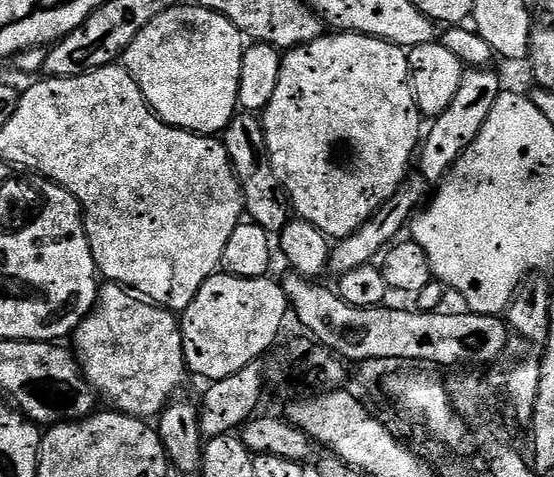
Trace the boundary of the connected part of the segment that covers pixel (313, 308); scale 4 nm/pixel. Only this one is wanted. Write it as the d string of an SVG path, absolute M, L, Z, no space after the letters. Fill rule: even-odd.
M287 272L280 279L289 308L294 312L301 325L311 333L326 350L332 351L348 363L359 363L370 358L390 358L393 361L424 361L446 367L462 365L480 365L496 360L506 349L510 330L501 316L480 315L471 311L464 313L436 313L434 311L412 311L383 305L380 307L356 307L344 302L333 288L326 288L321 283L314 284L294 272Z

